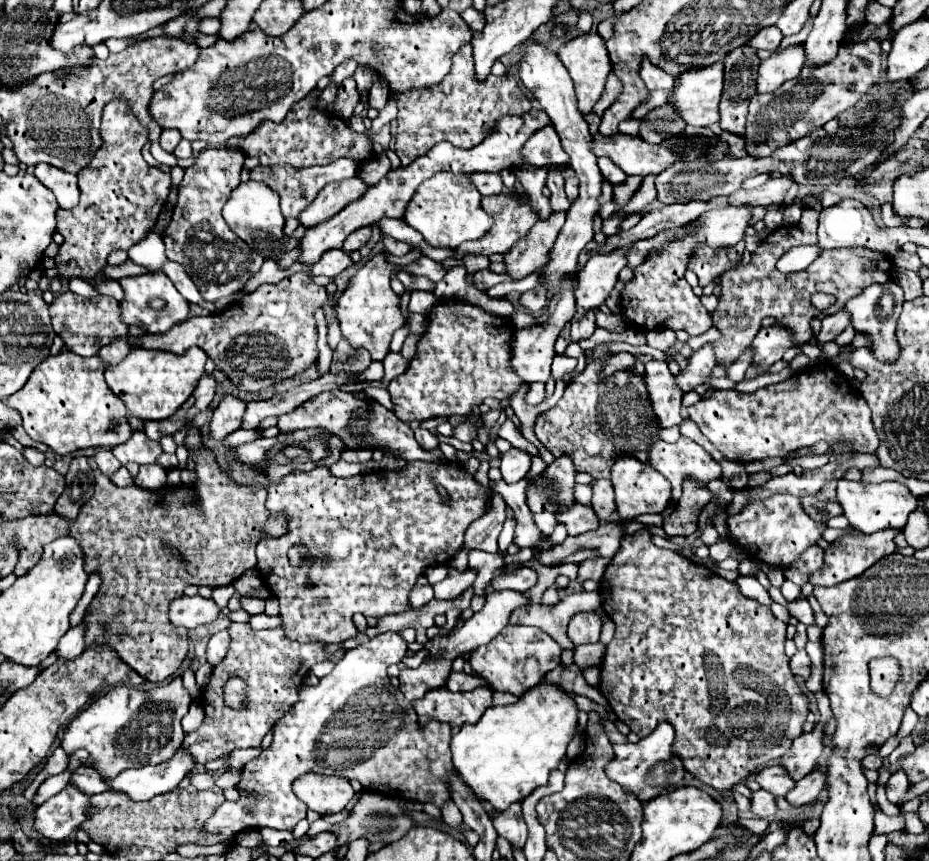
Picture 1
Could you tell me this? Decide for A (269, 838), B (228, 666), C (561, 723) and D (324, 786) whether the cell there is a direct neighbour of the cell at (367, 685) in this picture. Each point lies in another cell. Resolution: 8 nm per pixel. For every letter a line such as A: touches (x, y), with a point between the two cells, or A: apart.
A: touches (275, 829)
B: touches (289, 708)
C: touches (450, 755)
D: touches (313, 773)

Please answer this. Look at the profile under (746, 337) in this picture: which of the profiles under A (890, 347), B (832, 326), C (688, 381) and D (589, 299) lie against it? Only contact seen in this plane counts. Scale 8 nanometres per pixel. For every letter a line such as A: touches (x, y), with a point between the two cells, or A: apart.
A: touches (864, 289)
B: touches (833, 314)
C: touches (713, 353)
D: apart

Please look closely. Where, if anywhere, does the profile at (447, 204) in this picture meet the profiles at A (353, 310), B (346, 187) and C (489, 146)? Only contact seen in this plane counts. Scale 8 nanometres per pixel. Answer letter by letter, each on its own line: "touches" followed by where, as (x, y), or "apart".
A: apart
B: apart
C: touches (427, 179)

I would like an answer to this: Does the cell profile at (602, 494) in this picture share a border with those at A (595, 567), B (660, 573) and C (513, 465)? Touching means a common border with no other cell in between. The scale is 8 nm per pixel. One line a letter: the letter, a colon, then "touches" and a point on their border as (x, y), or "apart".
A: apart
B: apart
C: apart

